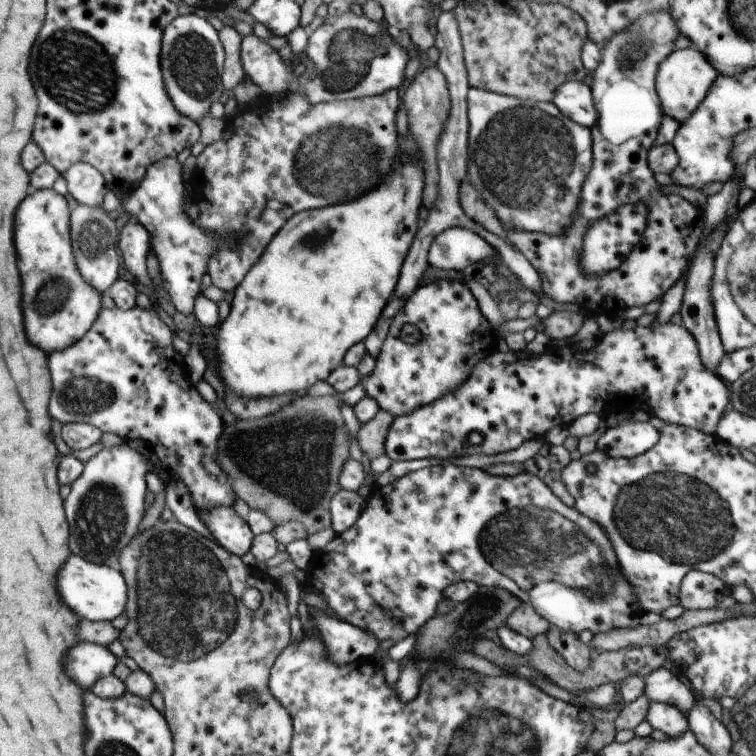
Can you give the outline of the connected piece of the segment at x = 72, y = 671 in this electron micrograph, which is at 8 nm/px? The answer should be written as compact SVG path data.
M78 640L78 644L68 650L64 666L68 666L68 678L72 678L82 690L88 690L95 684L113 674L118 660L108 647Z

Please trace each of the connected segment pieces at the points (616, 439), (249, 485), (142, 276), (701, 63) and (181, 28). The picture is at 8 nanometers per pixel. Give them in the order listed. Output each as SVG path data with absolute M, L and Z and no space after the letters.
M648 421L624 423L622 426L609 427L597 441L597 449L612 458L631 459L656 446L659 438L659 430Z
M306 394L306 396L296 399L294 402L291 402L290 405L285 406L282 410L279 410L278 413L270 417L254 420L240 419L236 421L235 424L225 424L224 430L221 432L220 438L218 439L217 455L215 459L216 462L219 463L220 468L224 471L224 474L228 477L229 483L232 485L233 492L236 494L237 498L241 498L244 502L247 502L252 509L263 510L276 525L290 521L301 522L306 527L309 535L331 526L330 501L340 490L339 474L341 466L351 458L349 451L349 434L344 420L342 419L342 414L340 413L340 407L341 402L336 396L323 395L321 397L312 398Z
M129 219L120 237L120 248L124 251L124 260L128 270L141 284L151 286L157 293L147 271L147 258L151 251L151 234L138 221Z
M696 48L672 51L660 64L655 78L655 87L665 115L683 123L701 105L708 89L719 74L711 62Z
M203 12L178 15L164 29L161 45L160 66L166 91L176 110L198 123L209 114L214 102L224 100L227 95L222 85L224 47L220 43L218 31Z

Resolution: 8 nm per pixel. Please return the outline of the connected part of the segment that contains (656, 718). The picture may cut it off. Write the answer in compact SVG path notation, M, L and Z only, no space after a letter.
M660 701L650 702L645 722L652 725L654 730L664 732L670 739L689 728L687 718L681 710L678 710L674 705Z

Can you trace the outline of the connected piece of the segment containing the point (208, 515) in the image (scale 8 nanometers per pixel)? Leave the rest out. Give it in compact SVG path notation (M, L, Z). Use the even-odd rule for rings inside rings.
M233 505L195 508L195 511L222 548L240 558L249 554L255 534L250 525L234 511Z

